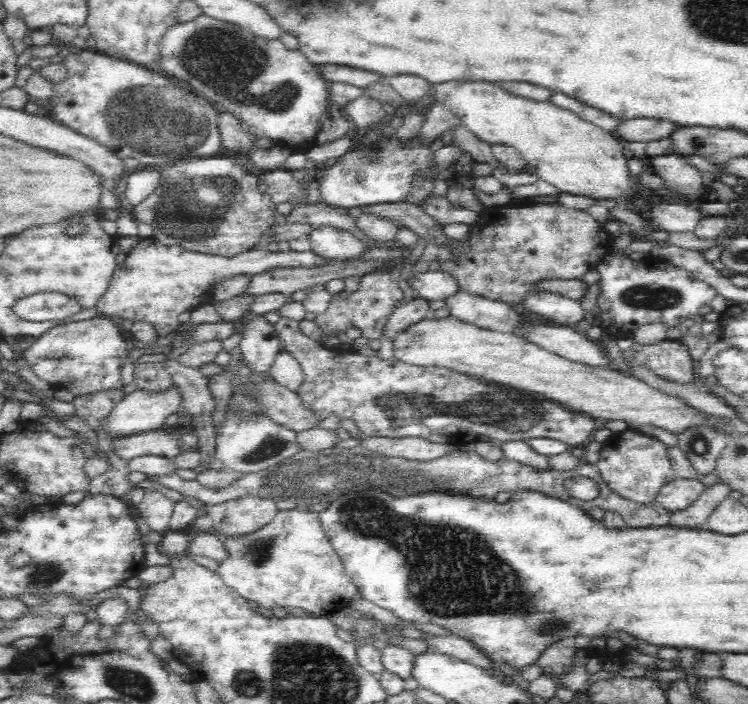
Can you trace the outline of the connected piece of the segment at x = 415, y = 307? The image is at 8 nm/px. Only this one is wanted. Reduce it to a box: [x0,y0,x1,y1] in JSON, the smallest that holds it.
[383,294,433,338]

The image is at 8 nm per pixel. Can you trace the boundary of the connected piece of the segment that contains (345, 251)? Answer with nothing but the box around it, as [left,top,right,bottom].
[307,227,366,260]

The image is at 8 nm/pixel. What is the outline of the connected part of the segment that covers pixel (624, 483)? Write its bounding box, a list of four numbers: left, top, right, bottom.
[595,428,676,504]

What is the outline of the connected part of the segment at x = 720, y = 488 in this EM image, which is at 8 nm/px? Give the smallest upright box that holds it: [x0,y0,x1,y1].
[669,480,731,529]

